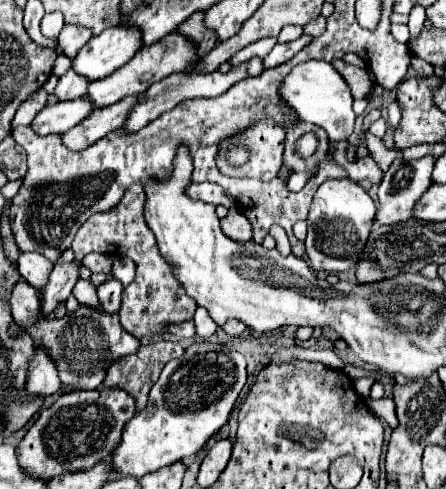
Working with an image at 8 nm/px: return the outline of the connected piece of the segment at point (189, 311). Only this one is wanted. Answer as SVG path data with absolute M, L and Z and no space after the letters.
M132 185L124 193L122 201L108 213L92 215L76 233L72 251L76 259L84 259L88 253L108 253L108 255L128 255L136 265L134 281L124 289L122 307L118 311L120 325L124 331L136 339L146 339L156 333L166 333L166 325L190 321L196 311L196 303L184 295L180 283L172 277L172 265L160 255L156 239L144 221L144 191L142 185Z

